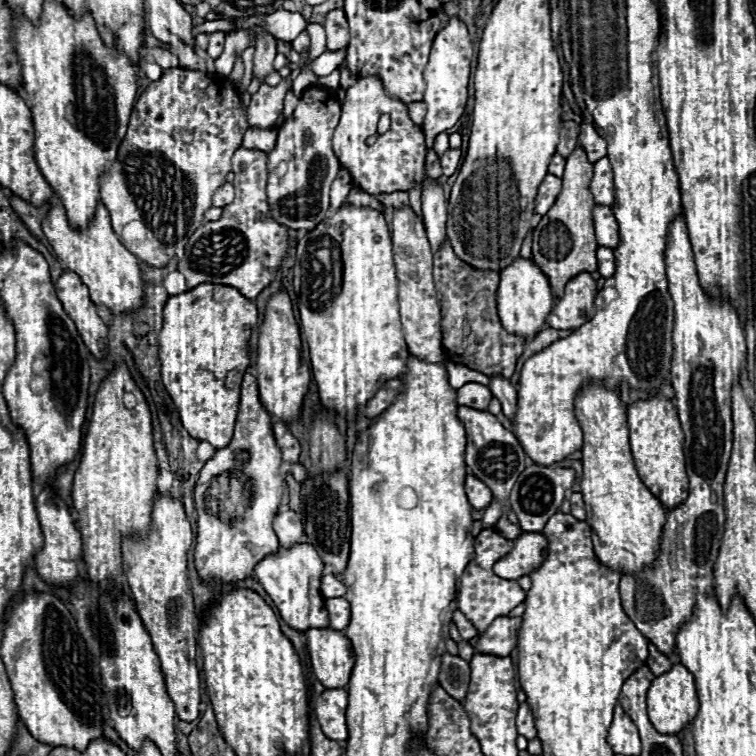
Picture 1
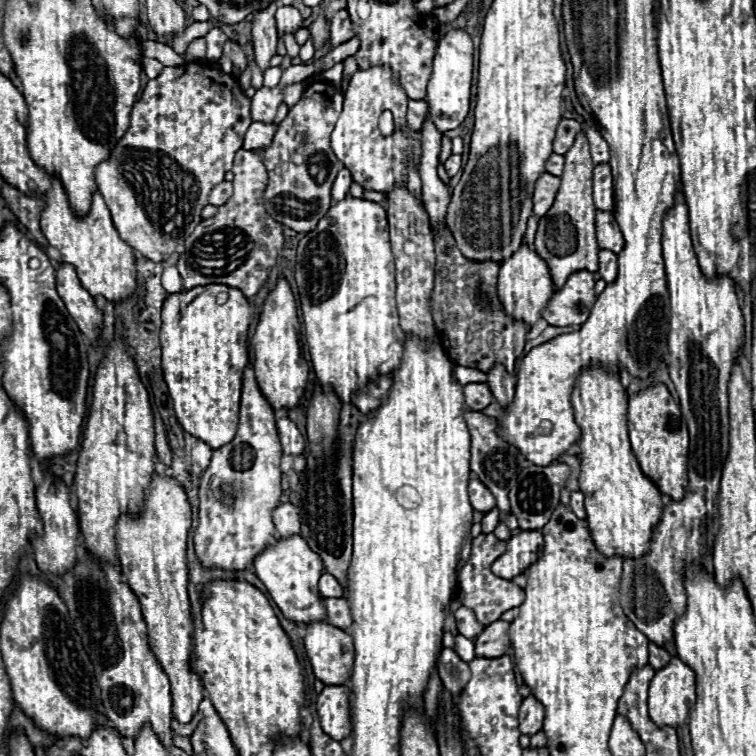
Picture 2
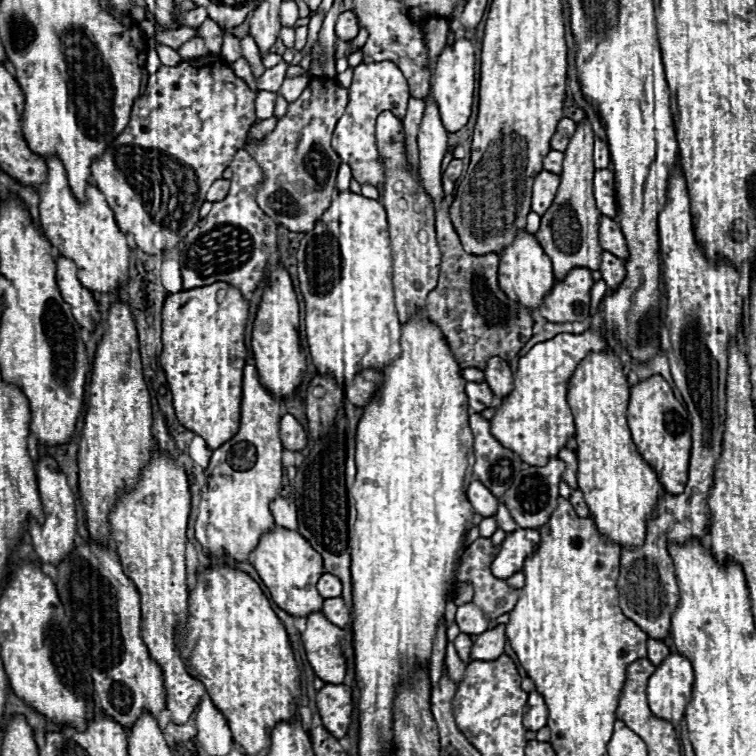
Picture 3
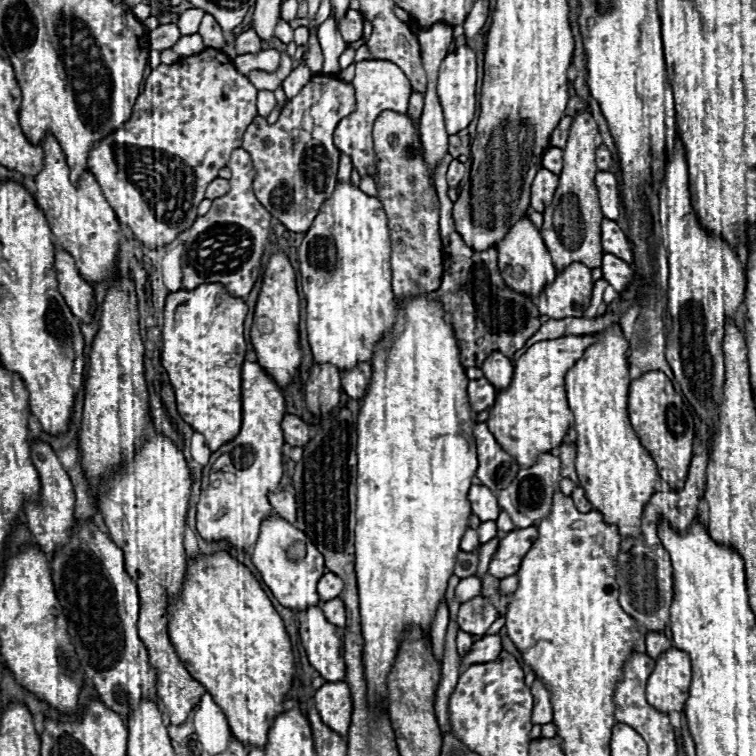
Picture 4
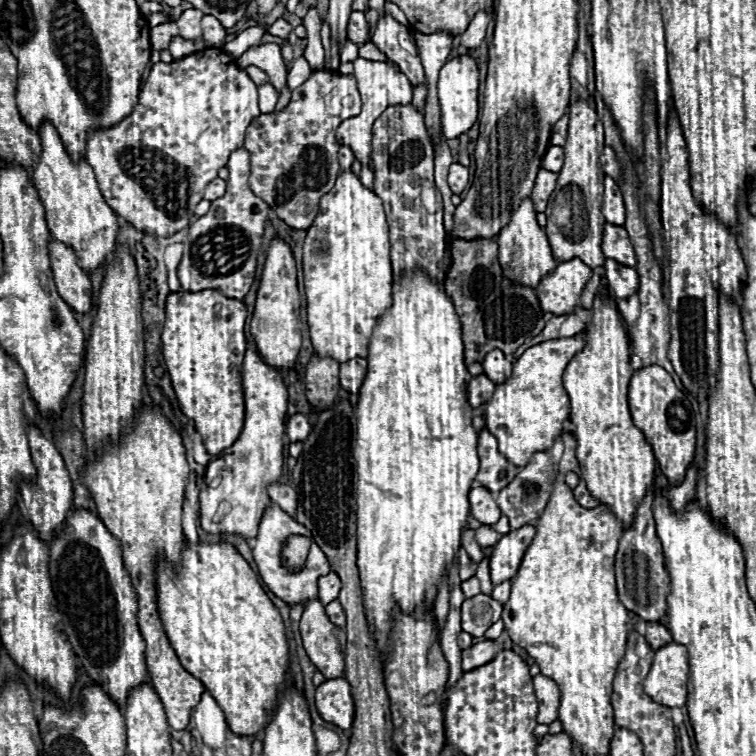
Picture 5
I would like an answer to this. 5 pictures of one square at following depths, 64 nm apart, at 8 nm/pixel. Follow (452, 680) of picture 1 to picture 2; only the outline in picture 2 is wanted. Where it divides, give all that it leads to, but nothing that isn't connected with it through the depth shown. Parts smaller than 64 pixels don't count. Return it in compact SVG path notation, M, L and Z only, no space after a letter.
M444 648L438 660L438 672L442 678L442 684L458 696L460 690L466 686L470 674L468 674L468 664L458 658L458 654L452 648Z

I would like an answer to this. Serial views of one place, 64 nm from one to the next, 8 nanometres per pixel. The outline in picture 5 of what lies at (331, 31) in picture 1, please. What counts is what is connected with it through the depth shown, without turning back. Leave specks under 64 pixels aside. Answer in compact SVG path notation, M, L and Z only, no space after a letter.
M352 12L348 22L348 38L356 44L366 44L370 40L370 28L364 12Z

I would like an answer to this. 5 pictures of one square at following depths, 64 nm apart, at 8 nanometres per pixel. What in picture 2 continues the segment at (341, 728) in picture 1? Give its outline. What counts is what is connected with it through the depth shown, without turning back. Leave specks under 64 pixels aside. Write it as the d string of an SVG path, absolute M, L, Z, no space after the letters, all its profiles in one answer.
M326 686L318 696L318 716L326 734L342 740L350 734L350 688L348 686Z

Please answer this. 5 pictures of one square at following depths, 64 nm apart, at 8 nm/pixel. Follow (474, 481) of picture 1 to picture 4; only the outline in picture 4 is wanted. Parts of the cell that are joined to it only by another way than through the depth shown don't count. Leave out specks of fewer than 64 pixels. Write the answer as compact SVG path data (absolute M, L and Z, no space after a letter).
M472 484L470 492L468 492L468 500L472 504L472 514L478 516L482 522L498 518L500 506L496 504L496 496L486 486Z

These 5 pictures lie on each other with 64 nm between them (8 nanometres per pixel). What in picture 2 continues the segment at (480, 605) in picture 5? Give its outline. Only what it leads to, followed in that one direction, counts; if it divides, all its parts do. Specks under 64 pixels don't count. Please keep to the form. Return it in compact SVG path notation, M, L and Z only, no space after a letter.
M460 606L456 612L456 624L458 624L458 632L466 638L474 638L476 634L480 634L484 630L484 626L476 620L476 614L470 610L470 608L464 608Z

